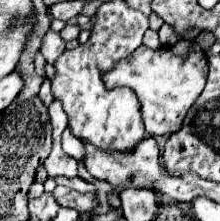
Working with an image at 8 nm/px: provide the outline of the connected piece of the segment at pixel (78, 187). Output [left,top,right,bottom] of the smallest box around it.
[55,177,93,193]

